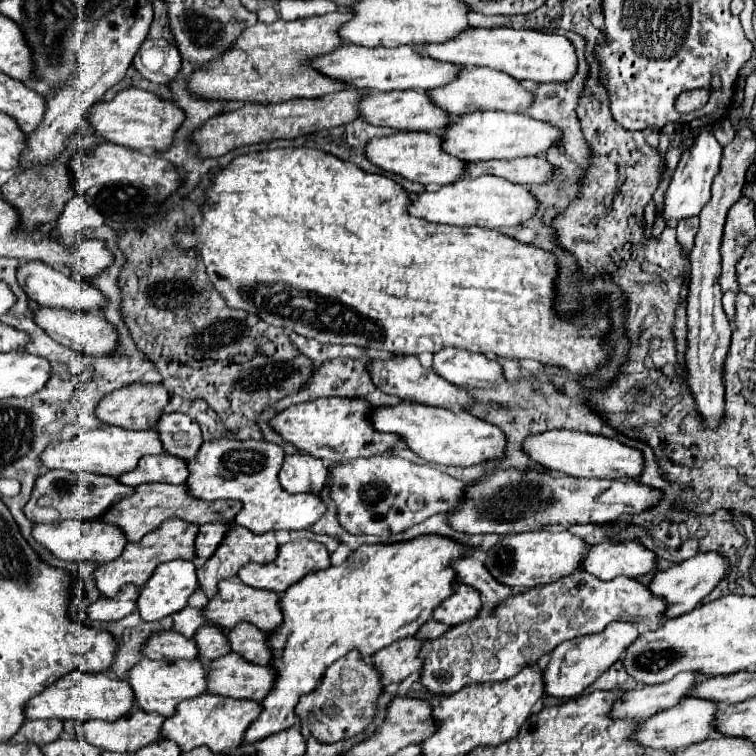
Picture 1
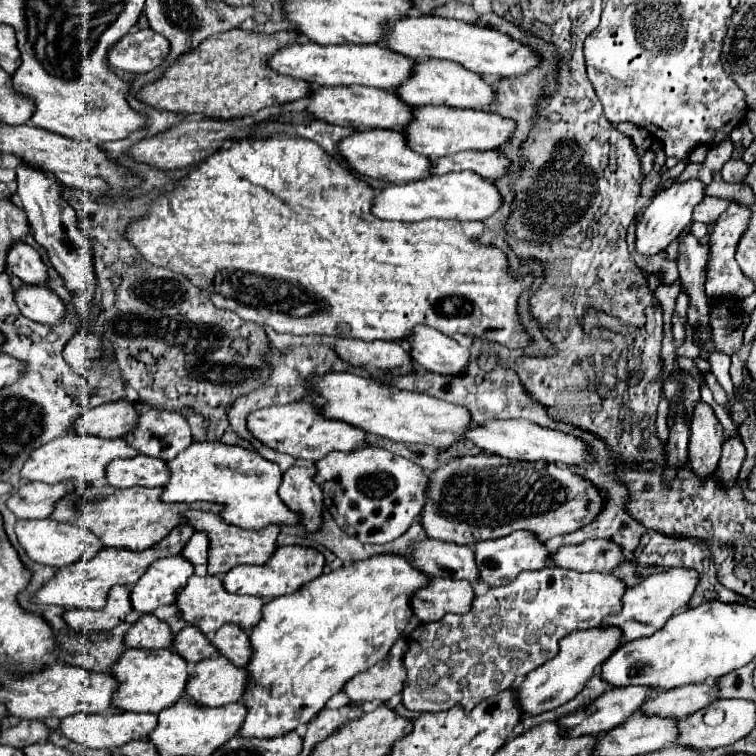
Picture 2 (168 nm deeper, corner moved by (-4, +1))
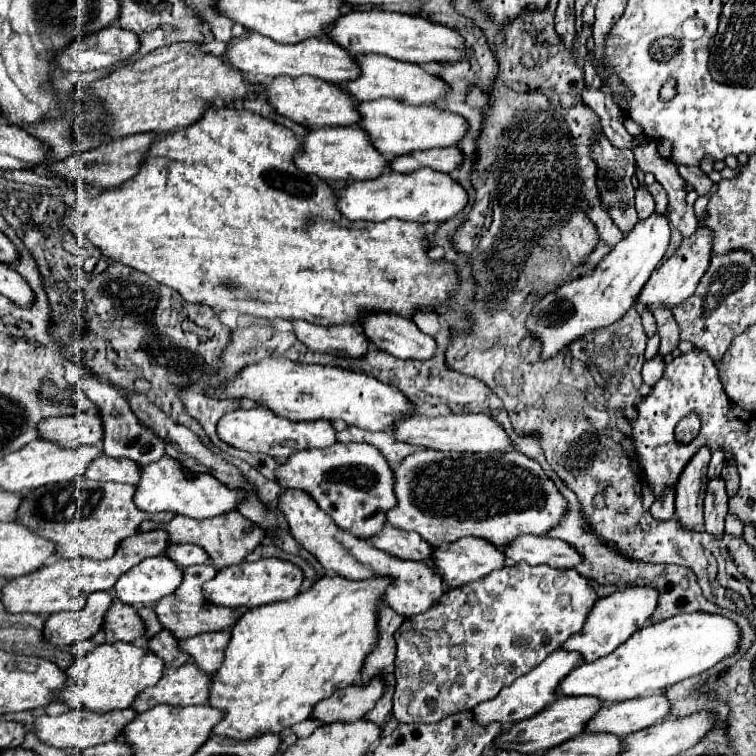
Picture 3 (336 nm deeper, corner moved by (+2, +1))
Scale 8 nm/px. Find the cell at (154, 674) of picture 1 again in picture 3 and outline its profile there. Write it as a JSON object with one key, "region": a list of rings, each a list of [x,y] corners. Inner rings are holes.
{"region":[[[106,642],[90,650],[86,656],[76,658],[72,668],[66,668],[66,684],[60,692],[56,692],[56,700],[72,710],[78,710],[82,706],[98,714],[122,710],[130,708],[138,692],[156,684],[162,678],[162,674],[164,662],[158,660],[152,652],[128,642]]]}

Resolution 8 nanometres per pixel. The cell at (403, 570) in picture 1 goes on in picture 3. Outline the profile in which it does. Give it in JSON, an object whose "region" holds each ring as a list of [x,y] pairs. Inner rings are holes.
{"region":[[[322,576],[312,588],[292,600],[246,610],[232,626],[232,638],[224,650],[222,666],[212,674],[208,704],[224,712],[224,720],[212,728],[212,734],[232,740],[248,740],[268,732],[280,734],[284,728],[310,718],[312,708],[320,700],[354,684],[364,666],[364,658],[376,646],[376,610],[382,606],[382,594],[388,584],[388,578],[354,582],[342,576]]]}

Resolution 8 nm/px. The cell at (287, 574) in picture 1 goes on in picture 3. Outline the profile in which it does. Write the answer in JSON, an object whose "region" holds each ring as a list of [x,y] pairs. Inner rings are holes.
{"region":[[[260,558],[256,562],[242,562],[242,564],[218,570],[216,578],[208,580],[204,584],[202,592],[204,592],[206,602],[210,602],[214,606],[248,610],[248,608],[266,606],[272,602],[290,600],[292,596],[298,594],[302,580],[304,580],[304,576],[298,566],[284,562],[284,560],[278,560],[278,558]]]}

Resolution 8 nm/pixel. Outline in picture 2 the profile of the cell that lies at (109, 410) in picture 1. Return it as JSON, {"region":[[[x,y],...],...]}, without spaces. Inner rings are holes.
{"region":[[[116,400],[110,404],[100,404],[90,412],[84,412],[74,424],[72,430],[76,434],[94,434],[102,438],[120,438],[134,430],[138,424],[138,408],[136,402]]]}

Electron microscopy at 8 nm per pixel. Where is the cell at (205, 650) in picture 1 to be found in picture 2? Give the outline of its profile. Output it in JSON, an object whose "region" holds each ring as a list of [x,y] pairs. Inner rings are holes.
{"region":[[[186,626],[174,636],[174,650],[190,664],[218,656],[218,650],[214,648],[214,644],[210,644],[208,636],[194,626]]]}

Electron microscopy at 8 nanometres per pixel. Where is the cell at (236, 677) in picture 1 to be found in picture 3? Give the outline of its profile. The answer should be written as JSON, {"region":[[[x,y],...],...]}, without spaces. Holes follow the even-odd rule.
{"region":[[[186,662],[178,670],[166,672],[156,686],[144,688],[144,692],[140,692],[140,696],[132,702],[132,708],[136,708],[136,712],[144,712],[158,704],[170,706],[206,704],[210,684],[208,680],[210,676],[200,672],[194,662]]]}

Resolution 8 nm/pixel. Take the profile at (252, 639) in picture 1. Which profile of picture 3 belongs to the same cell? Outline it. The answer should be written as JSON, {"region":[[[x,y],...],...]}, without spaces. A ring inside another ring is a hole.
{"region":[[[228,630],[206,632],[192,636],[190,640],[178,642],[178,648],[182,648],[182,652],[192,656],[192,660],[200,670],[204,670],[204,674],[208,672],[212,674],[216,672],[216,668],[220,668],[220,662],[224,660],[224,648],[228,646],[228,636],[230,636]]]}

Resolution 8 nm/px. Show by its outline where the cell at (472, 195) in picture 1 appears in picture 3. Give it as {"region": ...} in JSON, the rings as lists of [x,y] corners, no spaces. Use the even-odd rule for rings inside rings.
{"region":[[[418,168],[410,174],[384,172],[384,176],[352,182],[338,192],[340,214],[348,220],[372,220],[384,222],[390,218],[410,220],[410,222],[442,222],[458,214],[468,202],[464,188],[444,172],[432,168]]]}

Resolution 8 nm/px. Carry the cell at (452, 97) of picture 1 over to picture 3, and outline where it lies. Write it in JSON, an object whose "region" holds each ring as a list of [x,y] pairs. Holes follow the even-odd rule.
{"region":[[[360,54],[360,56],[354,56],[354,60],[360,68],[360,76],[356,80],[350,80],[338,86],[344,88],[344,92],[348,92],[358,102],[376,100],[376,98],[386,96],[386,98],[400,100],[402,104],[428,104],[430,106],[448,92],[446,82],[442,82],[438,76],[424,72],[418,64],[392,60],[388,56],[372,56],[372,54]]]}

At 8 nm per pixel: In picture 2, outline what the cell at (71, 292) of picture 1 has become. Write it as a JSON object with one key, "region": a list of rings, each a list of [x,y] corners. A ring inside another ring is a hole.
{"region":[[[18,242],[12,246],[6,258],[6,266],[24,284],[48,286],[48,266],[42,262],[40,254],[24,242]]]}

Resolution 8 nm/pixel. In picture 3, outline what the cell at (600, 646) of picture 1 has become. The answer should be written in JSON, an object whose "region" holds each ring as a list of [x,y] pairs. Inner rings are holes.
{"region":[[[558,648],[556,652],[552,652],[552,656],[548,656],[544,662],[540,662],[532,672],[528,672],[526,676],[520,676],[520,680],[514,680],[510,686],[506,686],[494,700],[480,702],[476,708],[472,708],[474,720],[478,724],[492,724],[492,722],[508,724],[508,722],[520,722],[520,720],[532,718],[536,712],[544,710],[550,702],[556,700],[556,688],[558,688],[560,680],[580,662],[582,662],[580,654]]]}

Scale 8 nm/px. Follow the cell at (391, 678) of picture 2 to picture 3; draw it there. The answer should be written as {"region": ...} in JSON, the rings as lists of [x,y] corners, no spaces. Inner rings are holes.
{"region":[[[372,680],[368,686],[348,686],[328,700],[322,700],[312,710],[312,720],[322,724],[332,722],[356,722],[368,710],[374,708],[378,698],[384,694],[384,684],[380,680]]]}

